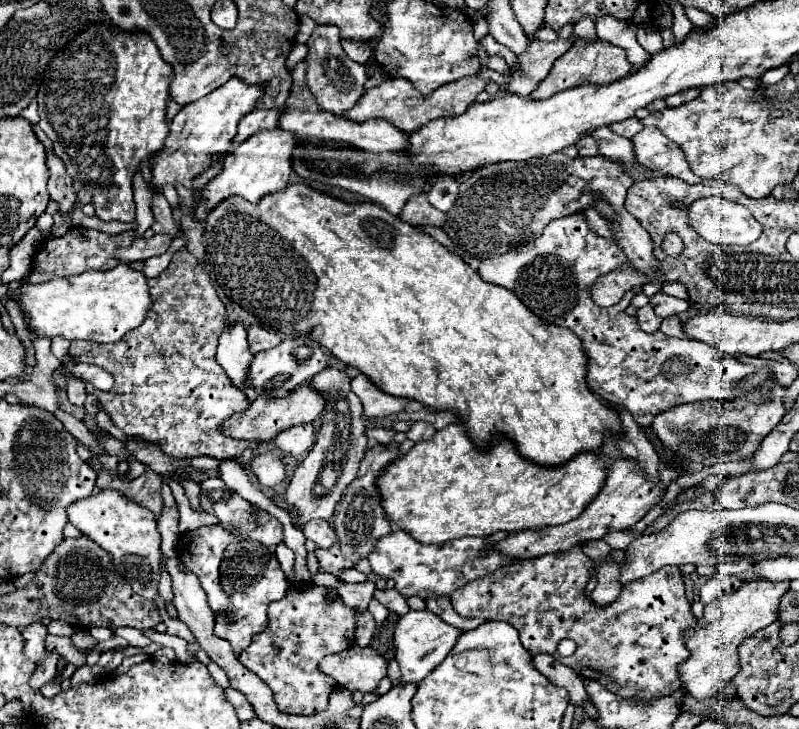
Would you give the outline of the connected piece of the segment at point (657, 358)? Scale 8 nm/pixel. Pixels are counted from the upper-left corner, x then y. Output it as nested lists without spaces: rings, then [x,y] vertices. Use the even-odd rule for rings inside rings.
[[[571,214],[553,220],[535,242],[483,260],[479,274],[485,282],[515,292],[541,320],[575,332],[589,356],[589,388],[605,402],[625,408],[641,428],[651,426],[659,412],[685,402],[721,400],[725,404],[753,392],[741,390],[735,384],[757,374],[761,368],[741,364],[729,354],[697,340],[669,338],[663,332],[645,334],[637,320],[623,312],[634,297],[632,290],[624,294],[615,308],[589,308],[591,284],[625,260],[623,250],[613,240],[589,230],[583,214]]]

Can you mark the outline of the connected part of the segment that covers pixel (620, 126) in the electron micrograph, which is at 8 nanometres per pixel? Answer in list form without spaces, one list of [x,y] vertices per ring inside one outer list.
[[[633,116],[633,118],[627,118],[625,122],[617,122],[617,126],[609,126],[609,128],[623,138],[633,138],[643,128],[643,124],[639,122],[639,118]]]

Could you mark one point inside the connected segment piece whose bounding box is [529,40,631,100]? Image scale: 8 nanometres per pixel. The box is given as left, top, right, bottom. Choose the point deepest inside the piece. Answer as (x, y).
(598, 62)

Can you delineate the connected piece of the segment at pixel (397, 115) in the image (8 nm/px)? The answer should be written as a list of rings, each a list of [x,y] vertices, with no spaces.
[[[477,74],[477,76],[465,76],[457,82],[441,86],[435,92],[423,96],[423,94],[417,94],[417,90],[411,86],[411,82],[407,82],[403,78],[385,80],[383,84],[367,90],[361,96],[361,102],[357,102],[357,106],[353,106],[353,110],[347,110],[341,116],[347,120],[355,120],[355,122],[367,122],[371,118],[383,118],[383,120],[389,120],[393,126],[397,126],[401,132],[409,134],[409,132],[425,126],[427,122],[431,122],[435,118],[463,114],[469,108],[469,104],[475,102],[475,96],[485,90],[485,86],[487,86],[487,82]]]

